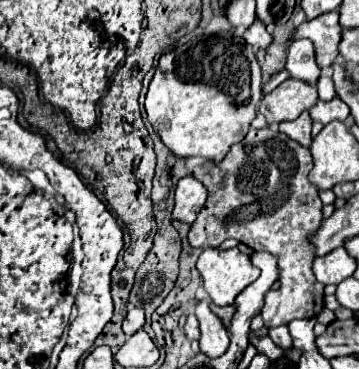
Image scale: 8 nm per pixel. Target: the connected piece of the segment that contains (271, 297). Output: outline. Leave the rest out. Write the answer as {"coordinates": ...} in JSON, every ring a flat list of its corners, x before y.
{"coordinates":[[264,127,250,129,244,141,236,143,220,163,208,161,194,169,194,177,208,189,208,201,192,223,190,245,204,249,218,247,226,239,238,239,252,251,268,251,278,257,280,287,268,291,260,313,266,327,316,317,324,309,324,285,312,275,314,251,308,241,308,235,322,223,322,201,308,179,312,165,310,149,276,131,276,127]]}

